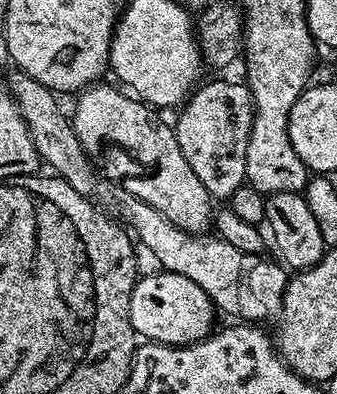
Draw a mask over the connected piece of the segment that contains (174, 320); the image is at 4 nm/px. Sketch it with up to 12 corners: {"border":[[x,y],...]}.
{"border":[[181,274],[134,283],[130,321],[143,341],[195,344],[216,307]]}

